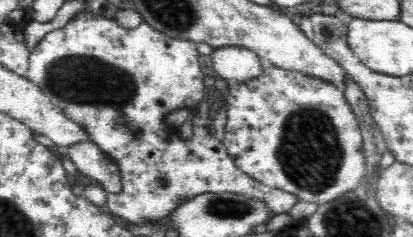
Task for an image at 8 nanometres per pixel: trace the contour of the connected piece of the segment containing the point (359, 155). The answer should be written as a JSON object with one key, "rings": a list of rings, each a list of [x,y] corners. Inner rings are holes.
{"rings":[[[262,59],[260,62],[262,62],[262,75],[258,75],[258,77],[254,77],[254,79],[250,79],[246,82],[229,82],[229,92],[225,97],[225,106],[228,115],[223,144],[230,154],[230,157],[233,157],[238,169],[241,169],[246,175],[253,177],[256,181],[260,181],[272,188],[291,193],[295,195],[298,200],[317,203],[318,206],[328,203],[333,199],[340,198],[350,190],[365,186],[366,168],[363,152],[363,135],[361,134],[356,114],[354,114],[354,111],[351,109],[351,105],[348,103],[343,89],[317,77],[306,75],[304,72],[295,72],[276,67],[270,60]]]}

